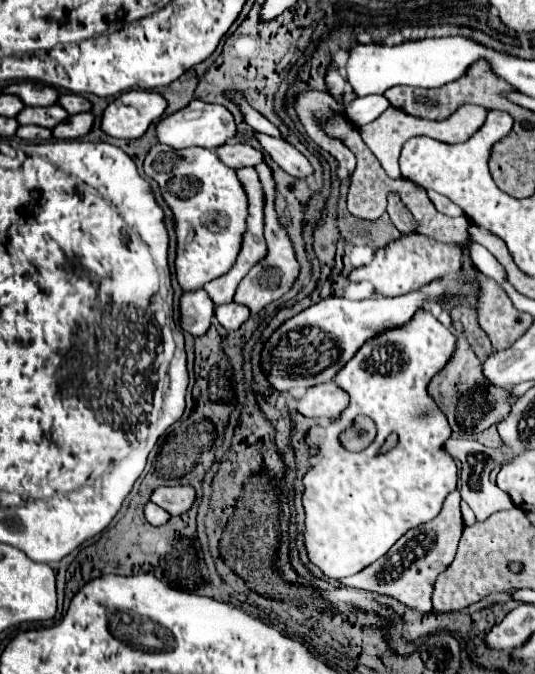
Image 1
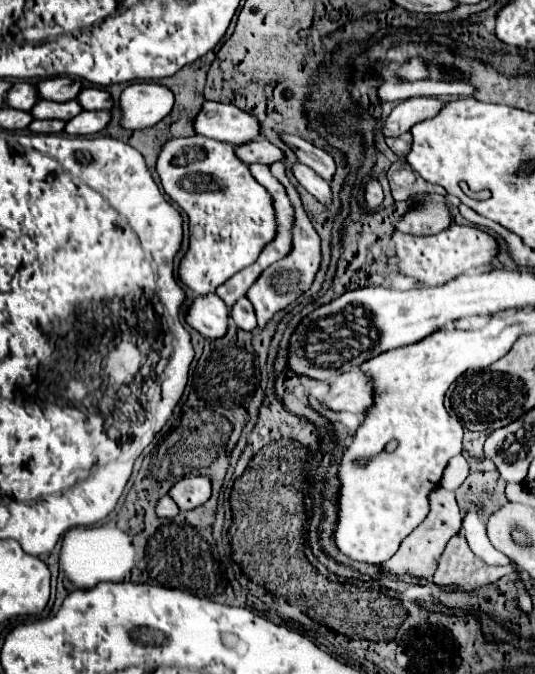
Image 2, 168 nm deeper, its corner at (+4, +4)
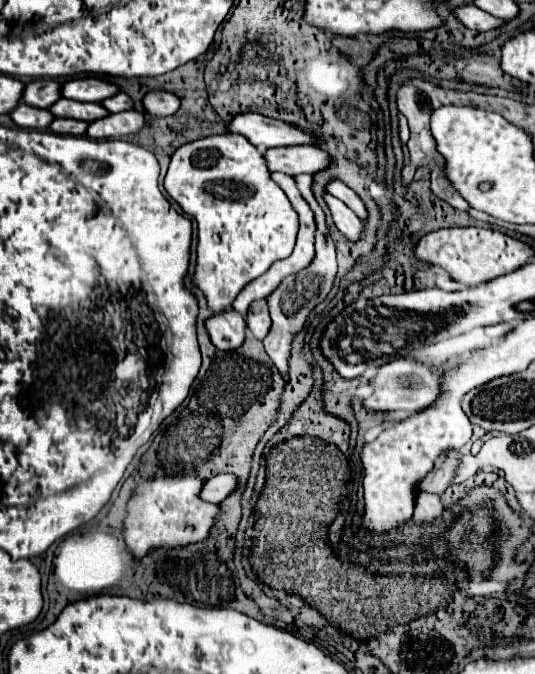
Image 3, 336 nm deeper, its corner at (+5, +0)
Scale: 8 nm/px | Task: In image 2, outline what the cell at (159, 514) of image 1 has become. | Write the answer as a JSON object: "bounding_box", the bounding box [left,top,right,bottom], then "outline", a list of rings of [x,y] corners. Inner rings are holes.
{"bounding_box":[157,497,179,517],"outline":[[[161,497],[157,503],[157,515],[159,517],[175,517],[179,513],[177,505],[173,503],[171,497]]]}

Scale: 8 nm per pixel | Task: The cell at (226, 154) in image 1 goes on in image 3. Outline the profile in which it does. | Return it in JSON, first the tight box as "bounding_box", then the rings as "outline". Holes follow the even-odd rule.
{"bounding_box":[264,145,332,175],"outline":[[[292,145],[292,147],[274,147],[264,153],[270,171],[282,171],[286,175],[308,173],[314,175],[330,167],[332,157],[328,151],[312,145]]]}

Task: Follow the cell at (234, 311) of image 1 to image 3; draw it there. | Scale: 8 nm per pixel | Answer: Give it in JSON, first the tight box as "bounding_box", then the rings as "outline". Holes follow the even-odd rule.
{"bounding_box":[246,299,272,339],"outline":[[[266,299],[262,301],[254,301],[250,305],[250,311],[246,315],[246,323],[248,323],[248,329],[254,333],[256,339],[264,339],[264,335],[268,335],[268,327],[272,325],[272,319],[268,315],[268,303]]]}

